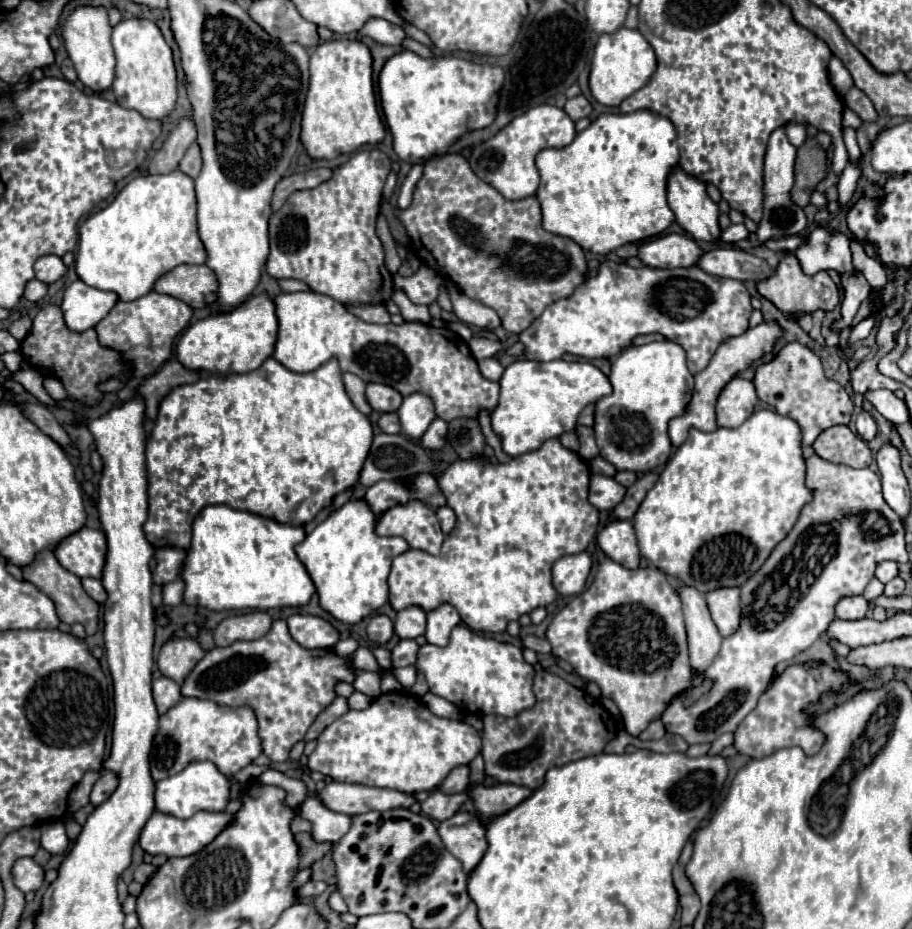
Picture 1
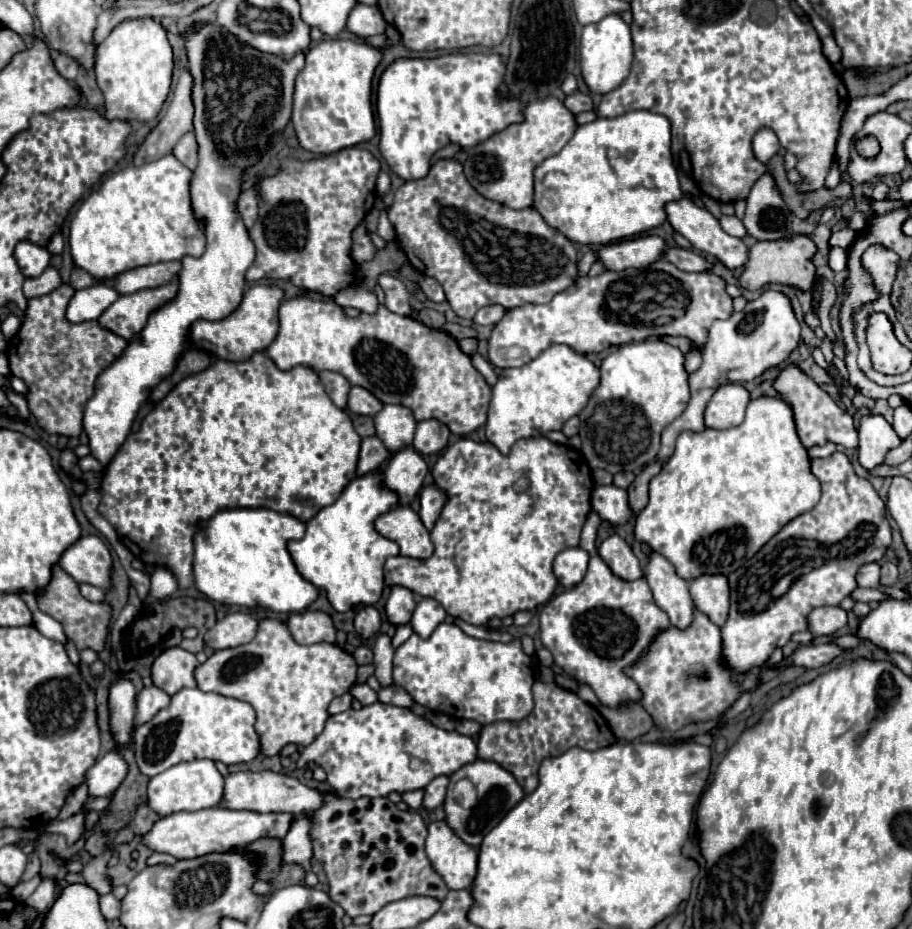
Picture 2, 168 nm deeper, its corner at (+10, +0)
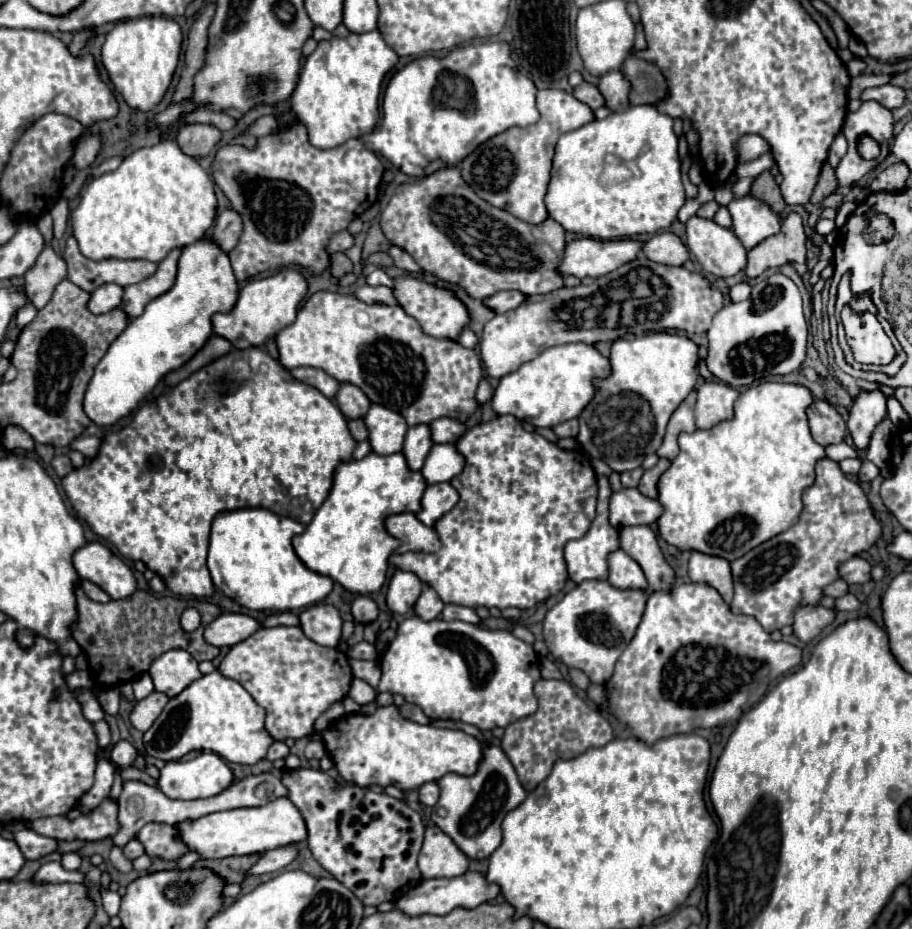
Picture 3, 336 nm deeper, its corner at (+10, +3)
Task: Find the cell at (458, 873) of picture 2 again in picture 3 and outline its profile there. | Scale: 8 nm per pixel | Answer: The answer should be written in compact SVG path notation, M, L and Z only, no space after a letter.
M427 827L417 865L423 879L441 879L465 873L469 859L439 827Z

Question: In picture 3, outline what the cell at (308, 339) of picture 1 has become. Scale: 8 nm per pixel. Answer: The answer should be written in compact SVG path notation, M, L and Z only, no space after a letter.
M319 291L309 297L305 307L299 309L295 323L277 333L277 347L283 367L323 369L339 383L351 383L359 387L371 399L371 403L385 405L391 411L397 411L405 417L407 425L431 423L441 417L467 421L469 415L479 407L479 403L475 401L475 391L483 377L483 371L477 353L457 341L433 339L425 335L419 323L409 317L399 305L367 305L353 295Z

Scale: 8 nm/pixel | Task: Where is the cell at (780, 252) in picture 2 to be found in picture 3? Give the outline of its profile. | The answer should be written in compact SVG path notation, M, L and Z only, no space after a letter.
M789 213L781 221L781 231L777 235L771 235L757 247L753 247L747 255L747 267L745 273L747 277L755 279L759 277L765 269L771 267L781 267L791 261L805 263L807 247L805 247L805 225L803 219L797 213Z

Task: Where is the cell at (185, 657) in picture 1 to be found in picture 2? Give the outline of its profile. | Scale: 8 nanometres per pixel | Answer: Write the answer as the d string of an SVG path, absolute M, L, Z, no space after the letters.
M175 646L175 648L167 648L163 650L153 666L151 666L151 680L155 686L159 686L161 690L165 690L167 694L177 694L183 688L193 688L195 686L195 678L193 678L193 670L197 666L197 658L195 654Z

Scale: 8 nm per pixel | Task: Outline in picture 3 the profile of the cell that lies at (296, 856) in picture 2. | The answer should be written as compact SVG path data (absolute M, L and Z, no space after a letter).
M287 845L287 847L273 849L273 851L265 851L265 855L247 873L249 875L263 875L263 873L281 871L297 857L297 851L299 851L299 845Z

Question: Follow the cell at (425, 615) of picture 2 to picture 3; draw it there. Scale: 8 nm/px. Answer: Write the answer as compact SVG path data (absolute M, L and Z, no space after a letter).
M427 585L427 587L423 589L423 593L421 593L421 597L419 597L417 603L415 603L415 613L417 613L423 621L431 621L431 619L437 619L437 617L441 615L443 607L445 607L445 603L441 601L441 597L435 593L433 587Z

